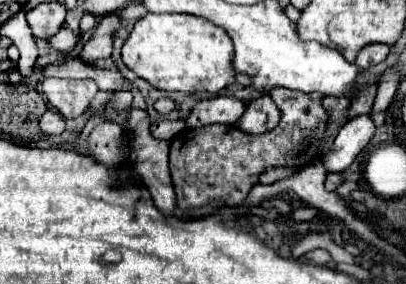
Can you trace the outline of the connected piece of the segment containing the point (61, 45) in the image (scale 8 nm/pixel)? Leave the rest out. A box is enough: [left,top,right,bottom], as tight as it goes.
[48,28,80,52]

